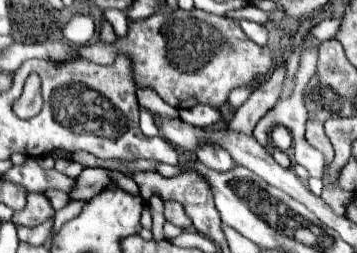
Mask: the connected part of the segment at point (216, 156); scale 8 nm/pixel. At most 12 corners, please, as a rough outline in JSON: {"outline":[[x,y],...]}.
{"outline":[[204,142],[196,156],[204,166],[226,172],[234,168],[230,154]]}

